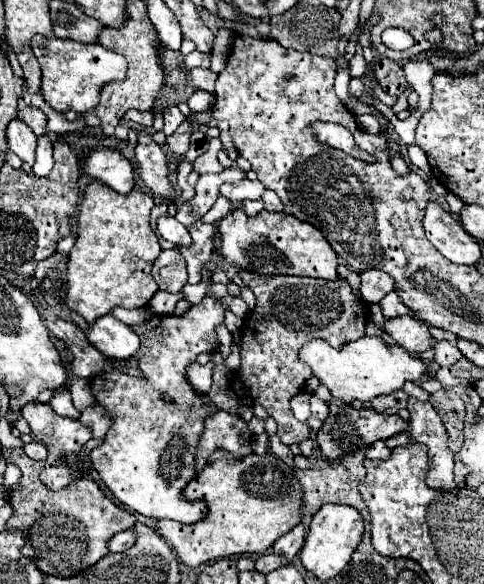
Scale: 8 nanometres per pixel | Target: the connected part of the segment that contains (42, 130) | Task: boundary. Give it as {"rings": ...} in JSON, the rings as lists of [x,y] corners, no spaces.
{"rings":[[[19,98],[19,108],[17,108],[17,110],[19,110],[17,118],[23,120],[23,122],[27,122],[27,126],[33,130],[35,136],[43,136],[43,134],[47,134],[51,140],[57,138],[57,134],[53,134],[53,132],[47,130],[47,116],[45,116],[39,108],[27,106],[25,100]]]}

